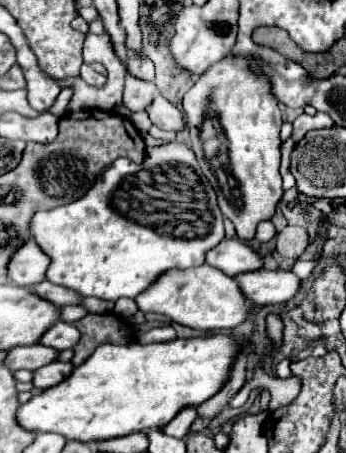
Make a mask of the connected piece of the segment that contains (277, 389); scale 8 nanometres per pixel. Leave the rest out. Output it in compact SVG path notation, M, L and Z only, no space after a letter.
M261 363L254 369L254 376L251 381L246 382L236 396L229 403L231 408L242 408L250 396L252 389L261 388L270 390L270 404L268 404L268 412L274 412L282 406L288 406L290 402L294 402L300 394L302 388L302 380L298 376L290 376L290 378L278 378L278 376L270 376L267 374Z

